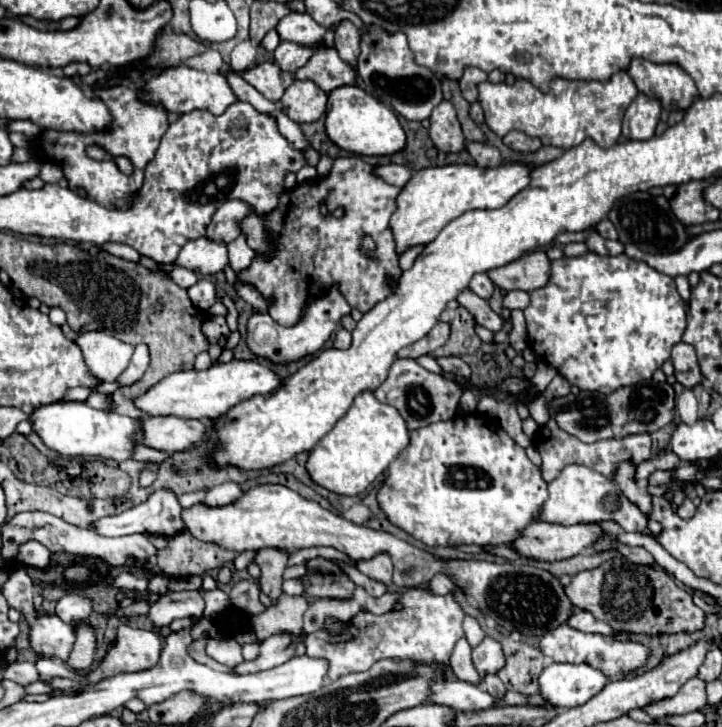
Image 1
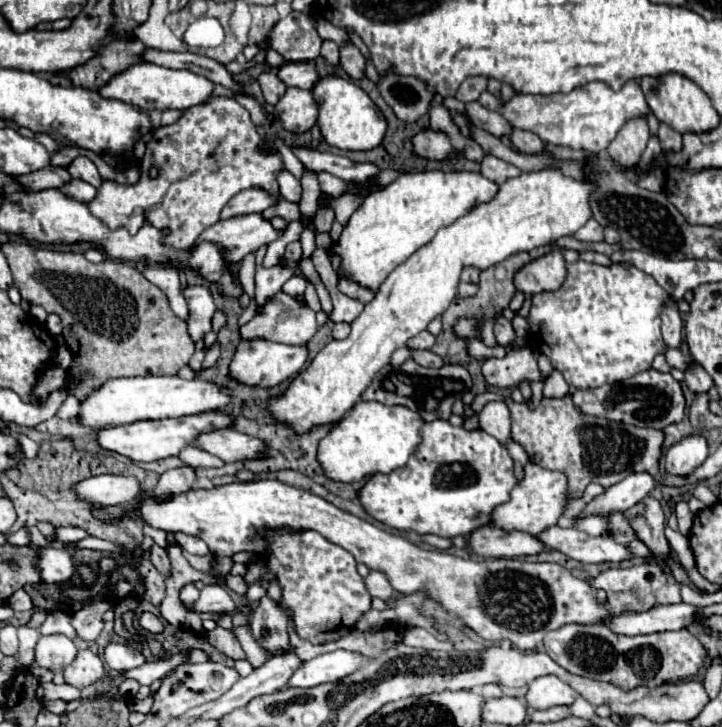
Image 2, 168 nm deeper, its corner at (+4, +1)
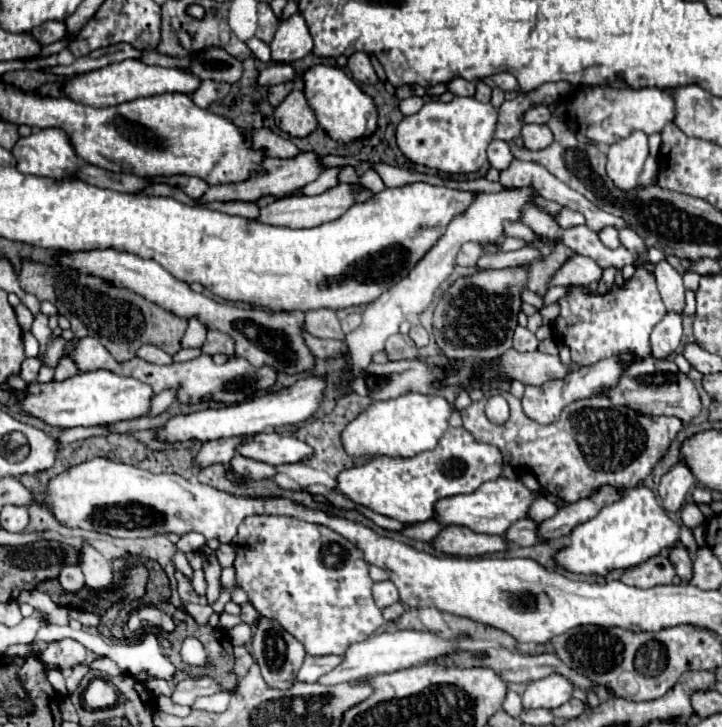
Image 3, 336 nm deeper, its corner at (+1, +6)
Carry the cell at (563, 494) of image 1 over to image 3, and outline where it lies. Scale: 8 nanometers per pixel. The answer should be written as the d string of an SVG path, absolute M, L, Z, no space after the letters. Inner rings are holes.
M500 476L496 480L484 482L476 492L470 492L468 496L448 496L448 500L440 500L436 504L436 522L442 526L466 526L480 534L504 534L512 522L526 518L526 510L536 500L536 494L528 490L518 478L506 478Z

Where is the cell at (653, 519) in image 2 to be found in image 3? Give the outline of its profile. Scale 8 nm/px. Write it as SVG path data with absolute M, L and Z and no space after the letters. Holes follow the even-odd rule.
M684 546L672 548L672 552L670 552L670 562L674 564L676 574L678 574L684 582L690 582L690 580L692 580L692 560L690 560L688 550L686 550Z

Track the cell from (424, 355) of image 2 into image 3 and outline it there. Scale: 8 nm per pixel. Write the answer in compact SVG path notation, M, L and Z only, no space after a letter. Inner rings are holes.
M406 334L390 336L386 340L384 352L386 352L388 360L404 360L404 358L416 358L418 356L418 348L414 346L414 342Z

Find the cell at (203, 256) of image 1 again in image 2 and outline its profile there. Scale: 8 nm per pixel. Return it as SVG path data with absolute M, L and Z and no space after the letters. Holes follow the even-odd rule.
M251 213L217 221L197 237L195 245L201 245L201 241L213 241L213 245L221 249L225 261L239 263L247 253L275 241L279 235L281 233L271 227L271 221L263 219L259 213Z

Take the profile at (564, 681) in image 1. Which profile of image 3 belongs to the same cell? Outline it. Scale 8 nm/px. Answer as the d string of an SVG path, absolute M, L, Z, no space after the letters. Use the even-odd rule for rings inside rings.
M550 674L528 684L522 694L522 708L558 708L572 698L572 684L562 674Z

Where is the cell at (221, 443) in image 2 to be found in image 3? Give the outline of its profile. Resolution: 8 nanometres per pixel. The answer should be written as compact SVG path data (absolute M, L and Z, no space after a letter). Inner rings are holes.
M262 432L250 438L238 452L246 458L266 462L272 466L302 462L312 456L312 446L298 440L294 434L278 434L278 432Z

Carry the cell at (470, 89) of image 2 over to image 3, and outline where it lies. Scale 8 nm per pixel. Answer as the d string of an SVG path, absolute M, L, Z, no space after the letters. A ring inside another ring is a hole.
M508 72L494 74L494 76L486 78L484 82L486 82L488 86L498 86L498 88L502 88L504 92L508 92L508 90L516 90L516 92L520 92L520 84L516 84L516 78L514 78L512 74L508 74Z

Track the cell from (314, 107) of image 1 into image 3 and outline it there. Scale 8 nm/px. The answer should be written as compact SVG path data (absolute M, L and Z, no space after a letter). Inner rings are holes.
M292 90L286 96L286 100L274 110L274 122L292 138L306 138L318 128L316 116L310 110L302 90Z

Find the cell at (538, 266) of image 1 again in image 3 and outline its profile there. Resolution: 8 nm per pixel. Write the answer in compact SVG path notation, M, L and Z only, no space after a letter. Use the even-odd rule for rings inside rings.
M572 256L552 278L552 286L590 286L602 278L604 268L600 268L592 258L588 256Z

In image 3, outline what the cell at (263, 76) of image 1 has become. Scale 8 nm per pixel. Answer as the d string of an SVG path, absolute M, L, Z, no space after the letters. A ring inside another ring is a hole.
M286 82L284 84L278 84L278 86L270 86L268 88L268 100L270 100L270 104L276 108L286 96L288 96L288 92L292 90L293 82Z

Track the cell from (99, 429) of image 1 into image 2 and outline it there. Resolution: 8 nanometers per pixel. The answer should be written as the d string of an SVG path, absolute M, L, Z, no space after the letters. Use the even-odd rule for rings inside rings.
M201 413L187 415L179 419L159 419L159 421L135 421L129 425L103 425L95 431L95 443L105 451L115 451L133 461L157 461L177 455L181 447L193 443L193 439L207 429L223 429L231 425L231 417L221 413Z

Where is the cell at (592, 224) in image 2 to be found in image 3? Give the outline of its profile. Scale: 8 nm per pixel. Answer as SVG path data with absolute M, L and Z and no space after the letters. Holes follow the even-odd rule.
M608 226L608 228L600 230L598 234L600 234L600 240L602 240L602 244L604 244L606 248L618 248L618 246L620 246L620 240L618 240L618 230L616 230L616 228Z

